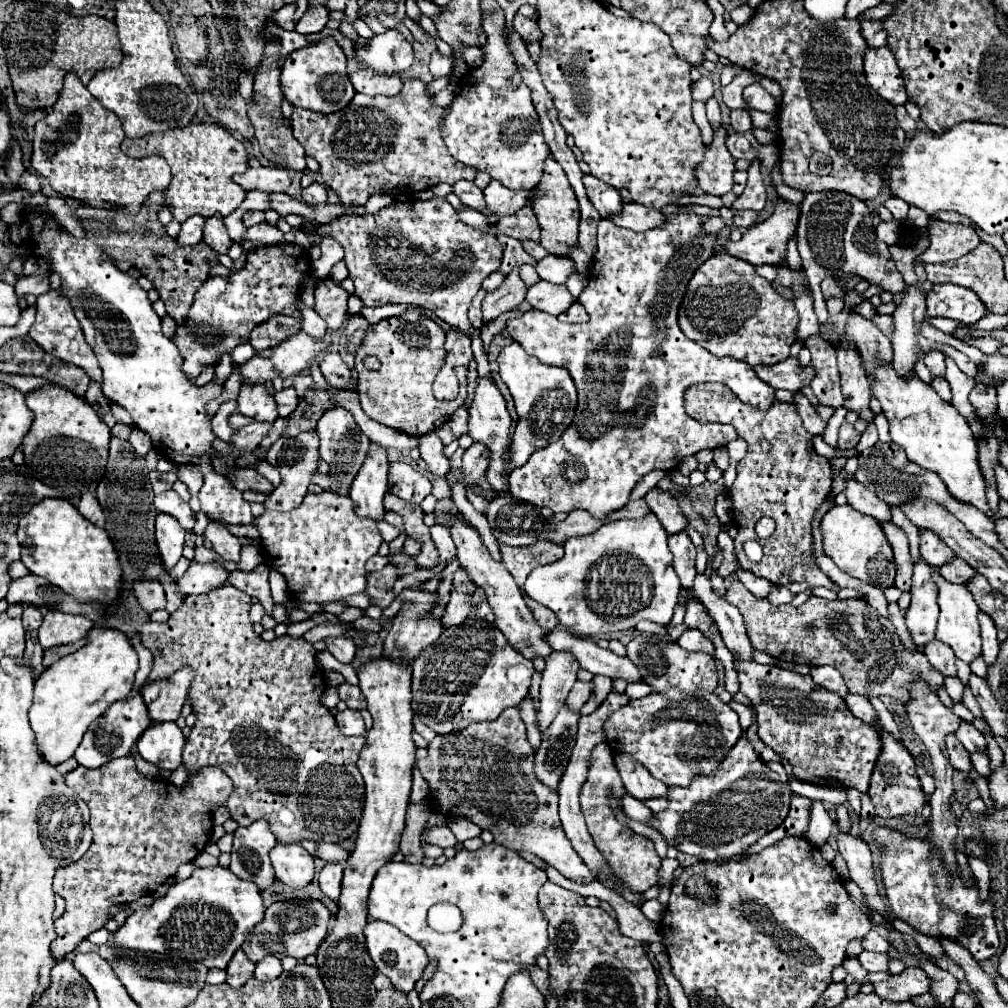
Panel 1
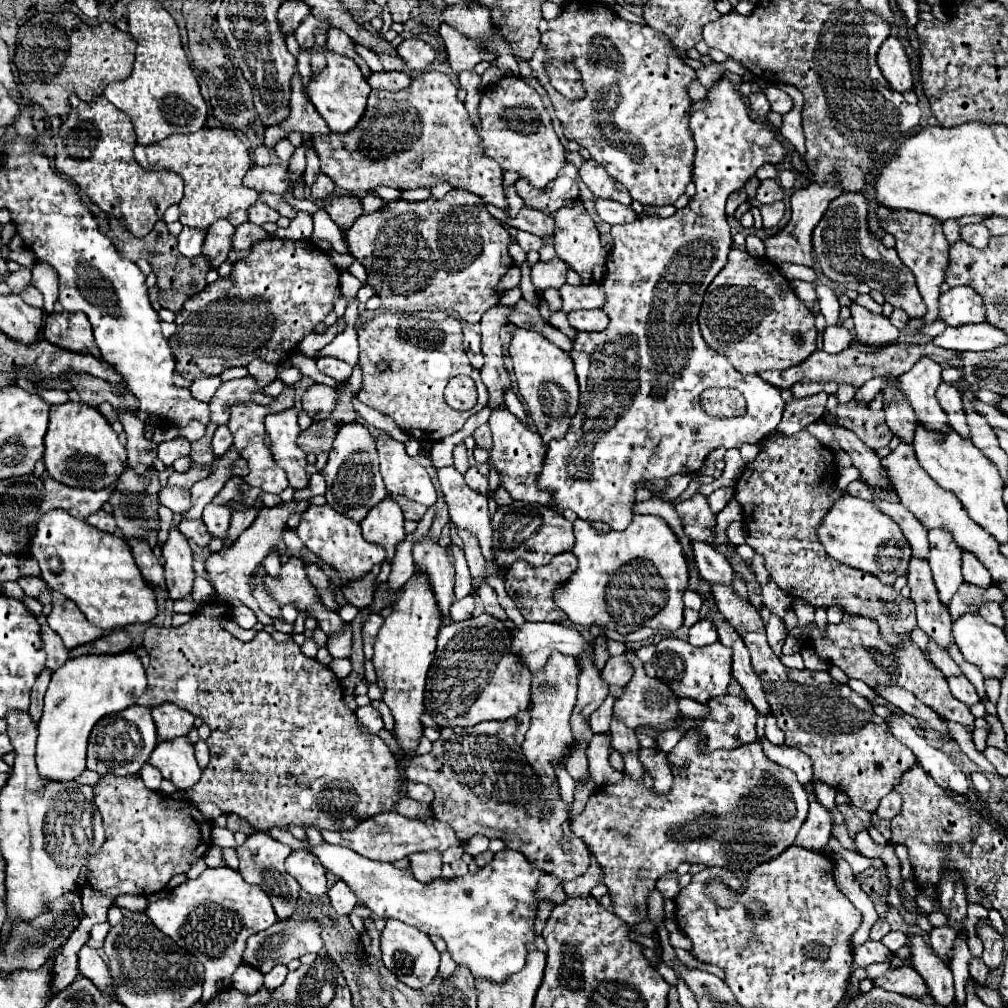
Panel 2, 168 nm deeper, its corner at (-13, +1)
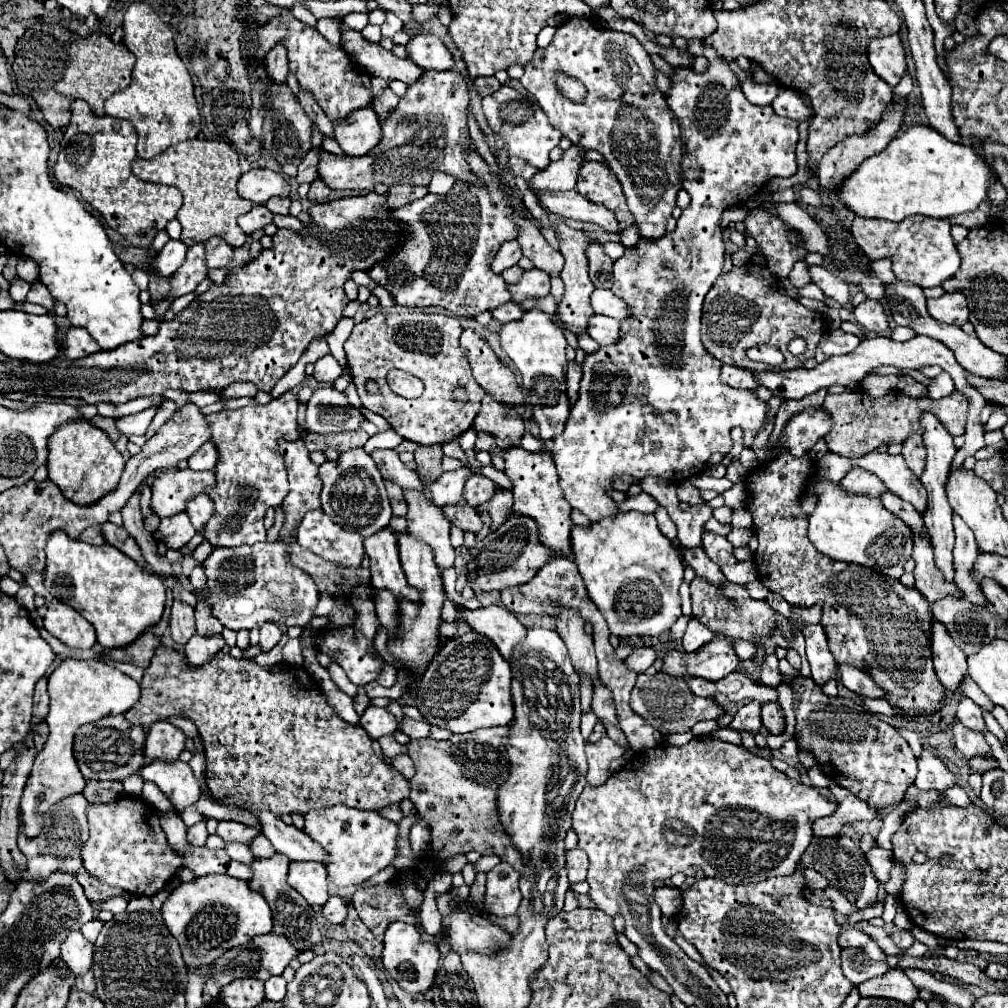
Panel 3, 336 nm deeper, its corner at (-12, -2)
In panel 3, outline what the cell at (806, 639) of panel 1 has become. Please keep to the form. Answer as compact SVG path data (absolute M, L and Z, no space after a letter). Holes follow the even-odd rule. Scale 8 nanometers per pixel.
M954 723L954 743L956 743L956 749L966 759L972 759L972 757L978 757L978 755L982 755L986 759L994 757L984 735L972 733L970 729L964 729L964 725L960 725L960 723Z

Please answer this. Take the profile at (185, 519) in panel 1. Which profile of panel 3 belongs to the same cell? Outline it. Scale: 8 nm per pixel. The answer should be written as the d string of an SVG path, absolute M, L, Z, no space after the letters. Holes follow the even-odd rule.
M170 469L160 473L152 483L152 511L164 519L184 511L184 501L192 493L202 493L212 485L212 471L192 471L192 469Z

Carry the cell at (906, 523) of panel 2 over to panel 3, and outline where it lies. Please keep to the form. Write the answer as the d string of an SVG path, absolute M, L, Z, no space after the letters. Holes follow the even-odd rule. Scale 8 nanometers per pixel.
M922 537L914 539L912 557L916 561L916 569L914 569L916 585L914 587L924 595L924 599L928 603L936 603L948 595L956 597L956 599L964 597L964 593L958 589L958 585L954 581L946 581L944 575L940 573L940 569L936 567L932 547L926 539L922 539Z

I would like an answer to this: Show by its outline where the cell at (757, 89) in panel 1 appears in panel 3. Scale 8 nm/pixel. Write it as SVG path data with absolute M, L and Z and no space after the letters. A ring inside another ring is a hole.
M776 81L776 85L778 85L778 95L776 95L776 101L772 101L776 115L788 117L798 123L814 117L814 109L802 99L802 95L798 91L788 89L788 87L780 85L778 81Z

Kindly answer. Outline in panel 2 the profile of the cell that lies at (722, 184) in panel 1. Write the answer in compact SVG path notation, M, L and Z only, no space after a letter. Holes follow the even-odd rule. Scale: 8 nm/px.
M721 78L719 86L709 90L707 100L693 104L689 126L697 144L693 162L693 182L697 192L691 196L689 204L683 210L677 210L671 218L641 216L637 222L611 226L613 248L607 256L607 274L601 282L605 290L603 312L609 316L609 326L601 332L577 330L571 338L573 348L569 350L569 356L575 362L581 404L573 416L569 434L561 442L549 446L541 474L537 476L537 486L551 492L557 510L569 508L579 518L605 522L613 530L625 530L633 520L635 490L639 482L669 478L673 474L693 474L701 468L707 454L719 446L741 448L745 442L757 444L779 426L785 408L777 386L765 382L759 374L737 372L727 358L705 344L699 332L697 314L707 286L727 264L727 254L733 246L725 214L727 196L741 190L761 164L781 162L787 150L783 142L763 126L763 122L749 116L743 96L727 78ZM711 386L741 390L747 400L745 418L713 420L705 416L699 406L699 396Z

